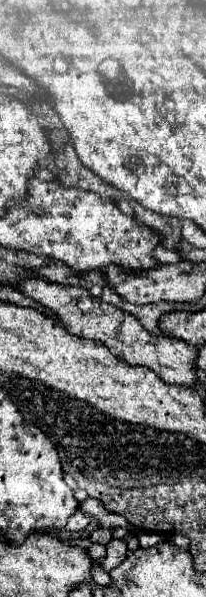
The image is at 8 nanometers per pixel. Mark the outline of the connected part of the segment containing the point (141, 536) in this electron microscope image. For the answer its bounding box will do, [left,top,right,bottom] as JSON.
[137,531,165,547]

